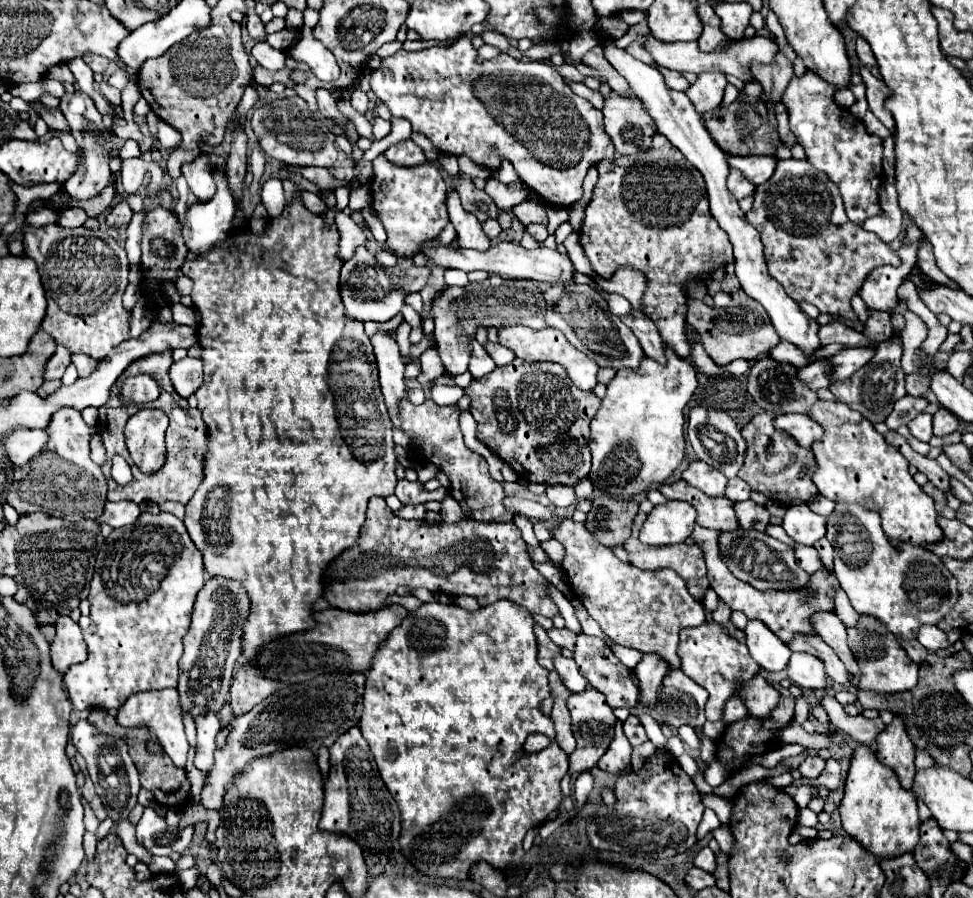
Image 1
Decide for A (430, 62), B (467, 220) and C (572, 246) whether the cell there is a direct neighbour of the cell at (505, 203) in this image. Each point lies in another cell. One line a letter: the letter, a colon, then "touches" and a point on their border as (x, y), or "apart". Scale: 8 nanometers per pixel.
A: touches (524, 183)
B: apart
C: apart

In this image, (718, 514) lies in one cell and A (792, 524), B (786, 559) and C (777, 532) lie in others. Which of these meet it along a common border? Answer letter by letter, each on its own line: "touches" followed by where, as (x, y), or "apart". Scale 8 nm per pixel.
A: apart
B: touches (729, 531)
C: apart

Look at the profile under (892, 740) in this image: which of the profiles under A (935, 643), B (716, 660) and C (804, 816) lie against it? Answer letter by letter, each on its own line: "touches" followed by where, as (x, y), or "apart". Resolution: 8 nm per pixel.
A: apart
B: apart
C: apart

